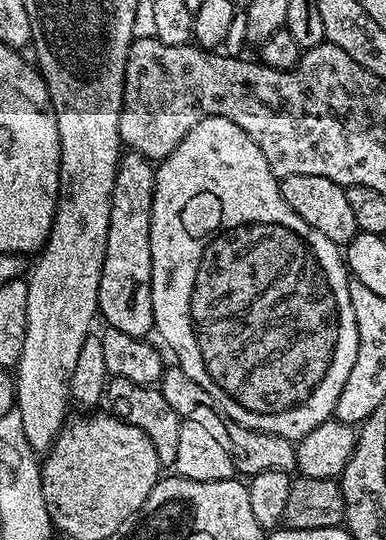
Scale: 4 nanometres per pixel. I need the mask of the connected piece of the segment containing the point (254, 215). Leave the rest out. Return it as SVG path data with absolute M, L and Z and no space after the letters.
M208 116L198 126L178 142L178 146L167 158L159 161L154 182L154 198L150 214L150 262L152 263L152 301L154 302L154 328L168 343L170 351L176 355L175 363L188 377L219 406L229 420L238 422L255 432L265 432L281 436L293 442L301 440L322 422L333 419L338 396L346 378L350 378L350 369L354 367L354 358L358 358L358 322L354 322L354 309L350 307L350 273L346 267L341 249L330 238L318 234L290 206L280 193L280 180L266 166L266 157L262 150L254 146L254 138L234 126L230 118Z

